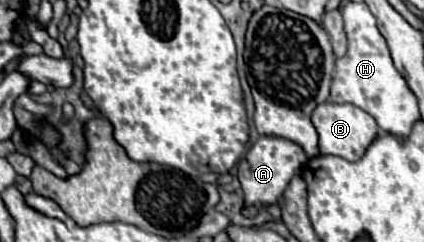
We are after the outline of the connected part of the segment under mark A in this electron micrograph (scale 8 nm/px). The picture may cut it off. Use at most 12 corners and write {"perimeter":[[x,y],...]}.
{"perimeter":[[259,137],[237,169],[245,215],[279,203],[307,155],[285,137]]}

